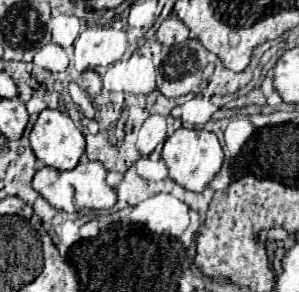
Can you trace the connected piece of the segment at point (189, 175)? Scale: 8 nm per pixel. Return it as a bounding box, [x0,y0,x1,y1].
[162,129,224,193]

